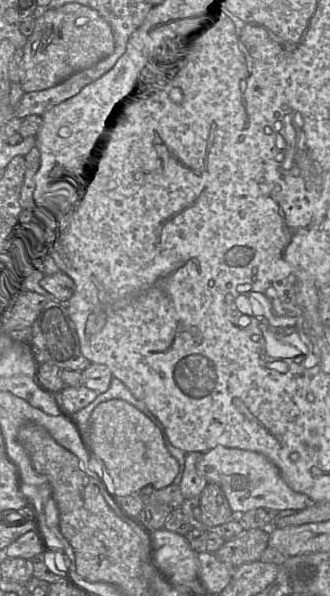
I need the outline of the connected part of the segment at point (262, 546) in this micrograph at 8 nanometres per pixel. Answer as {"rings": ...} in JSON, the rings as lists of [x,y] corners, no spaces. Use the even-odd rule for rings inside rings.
{"rings":[[[244,530],[233,540],[226,541],[215,555],[221,562],[233,567],[259,561],[262,553],[268,547],[269,530]]]}

